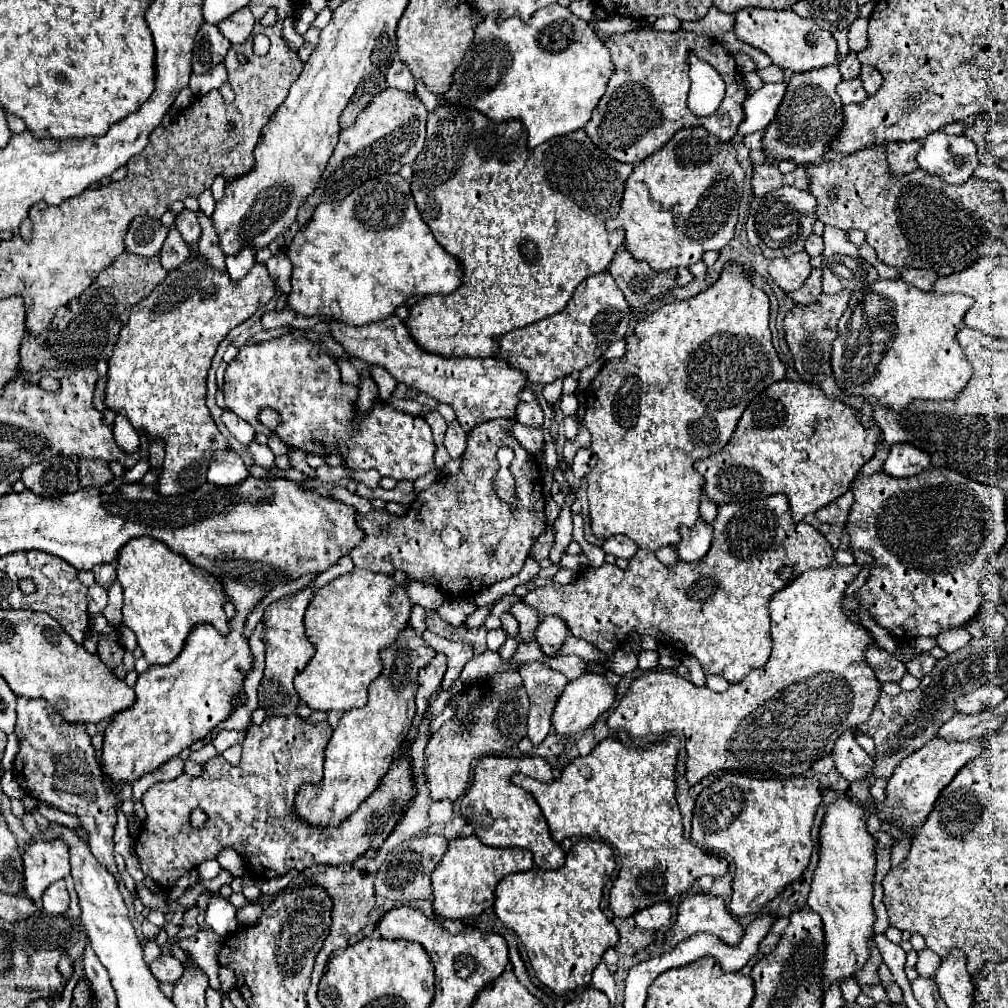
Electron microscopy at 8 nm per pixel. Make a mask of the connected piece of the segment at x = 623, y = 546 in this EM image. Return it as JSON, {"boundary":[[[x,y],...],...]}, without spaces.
{"boundary":[[[619,534],[607,538],[601,548],[603,548],[607,554],[613,554],[613,556],[617,556],[617,558],[627,558],[627,560],[637,552],[637,546],[635,546],[627,536],[619,536]]]}

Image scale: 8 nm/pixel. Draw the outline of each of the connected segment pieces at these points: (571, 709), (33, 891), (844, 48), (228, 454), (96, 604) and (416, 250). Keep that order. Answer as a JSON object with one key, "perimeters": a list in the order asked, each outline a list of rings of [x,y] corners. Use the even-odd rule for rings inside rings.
{"perimeters":[[[[583,674],[577,680],[569,682],[567,688],[563,690],[563,694],[559,696],[555,710],[553,710],[553,716],[551,716],[551,724],[557,734],[573,736],[577,732],[583,732],[585,728],[589,728],[605,710],[611,708],[613,700],[615,700],[615,688],[611,684],[607,684],[605,676]]],[[[35,840],[23,854],[25,892],[39,900],[47,886],[71,874],[69,852],[63,840]]],[[[842,29],[842,30],[836,30],[835,33],[833,34],[835,39],[837,40],[838,44],[838,52],[841,54],[841,57],[844,58],[848,53],[848,32],[849,29]]],[[[235,450],[215,452],[215,456],[211,458],[209,468],[207,468],[207,480],[211,484],[217,484],[217,486],[239,484],[247,476],[249,476],[247,466],[243,464],[241,456],[235,454]]],[[[93,584],[89,588],[89,614],[101,614],[107,606],[107,592]]],[[[383,174],[355,188],[339,202],[319,204],[313,218],[299,228],[287,246],[287,258],[293,264],[289,306],[305,316],[327,316],[347,324],[371,324],[395,312],[409,296],[451,294],[461,286],[461,264],[447,254],[421,220],[409,182],[401,174]]]]}

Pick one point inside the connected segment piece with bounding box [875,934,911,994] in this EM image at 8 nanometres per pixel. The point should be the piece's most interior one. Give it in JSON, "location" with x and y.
{"location":[894,956]}

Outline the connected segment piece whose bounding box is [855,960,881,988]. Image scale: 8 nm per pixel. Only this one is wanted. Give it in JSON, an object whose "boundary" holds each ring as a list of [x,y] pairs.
{"boundary":[[[871,960],[869,966],[865,966],[865,968],[859,970],[859,976],[855,976],[855,980],[857,980],[857,984],[859,984],[861,988],[863,988],[863,986],[873,986],[873,984],[879,982],[879,976],[877,976],[877,972],[875,972],[875,966],[877,966],[879,962],[881,962],[881,960]]]}

